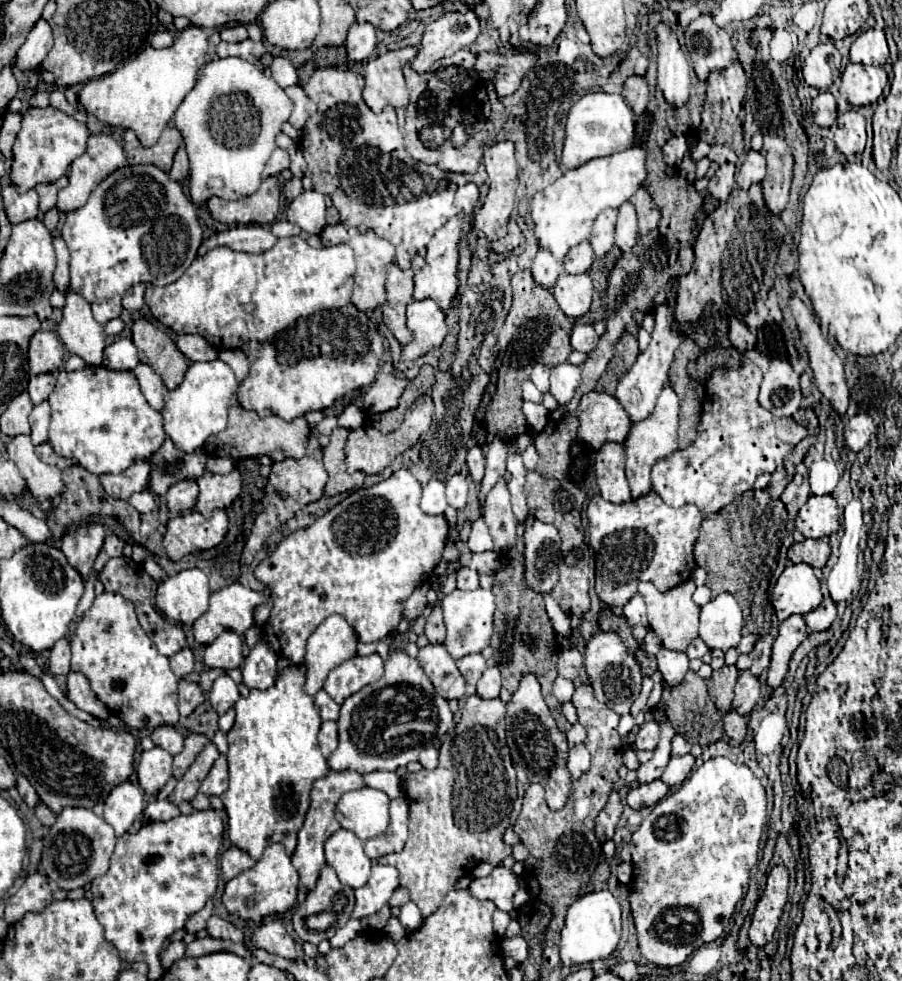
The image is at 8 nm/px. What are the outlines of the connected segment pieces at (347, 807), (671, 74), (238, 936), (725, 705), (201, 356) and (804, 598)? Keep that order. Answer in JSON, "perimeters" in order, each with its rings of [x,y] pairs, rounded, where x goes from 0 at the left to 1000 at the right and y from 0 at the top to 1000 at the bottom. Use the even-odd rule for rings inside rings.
{"perimeters":[[[[411,802],[382,808],[371,821],[371,835],[380,845],[391,847],[398,855],[407,857],[422,851],[431,843],[431,819],[433,814]]],[[[735,23],[728,25],[728,48],[731,48],[731,78],[728,89],[735,93],[737,103],[748,111],[757,109],[764,101],[764,62],[755,52],[751,38]]],[[[236,933],[232,939],[229,939],[229,953],[232,955],[238,955],[238,957],[256,957],[261,961],[267,961],[269,959],[269,951],[254,939]]],[[[802,678],[797,684],[790,684],[788,692],[784,692],[786,708],[788,708],[793,721],[795,721],[799,727],[810,725],[813,700],[815,700],[815,696],[817,696],[817,690],[819,690],[817,680]]],[[[198,341],[196,354],[210,368],[234,368],[243,362],[241,356],[223,341]]],[[[875,574],[857,598],[855,615],[864,633],[879,625],[897,625],[910,615],[910,594],[895,574]]]]}

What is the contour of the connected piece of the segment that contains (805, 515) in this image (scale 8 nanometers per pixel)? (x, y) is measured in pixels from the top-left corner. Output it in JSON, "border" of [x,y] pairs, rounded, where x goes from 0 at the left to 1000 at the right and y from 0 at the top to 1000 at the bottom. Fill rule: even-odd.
{"border":[[[899,505],[886,519],[884,539],[890,547],[917,547],[930,539],[930,517],[921,505]]]}

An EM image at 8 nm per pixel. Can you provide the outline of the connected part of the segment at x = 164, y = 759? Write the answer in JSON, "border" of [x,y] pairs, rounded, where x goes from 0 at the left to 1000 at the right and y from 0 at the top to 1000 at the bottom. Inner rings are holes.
{"border":[[[178,761],[159,766],[152,780],[152,792],[154,792],[156,804],[163,810],[174,810],[190,794],[190,778],[192,778],[192,772]]]}

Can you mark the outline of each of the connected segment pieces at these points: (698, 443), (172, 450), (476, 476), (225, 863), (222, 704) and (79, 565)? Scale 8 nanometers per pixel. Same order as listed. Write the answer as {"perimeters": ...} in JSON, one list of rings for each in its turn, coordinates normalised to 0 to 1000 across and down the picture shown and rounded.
{"perimeters":[[[[839,358],[824,362],[819,376],[795,376],[784,388],[779,423],[773,435],[773,448],[766,456],[748,460],[728,470],[722,480],[724,501],[744,515],[755,517],[768,513],[777,523],[795,523],[817,505],[835,498],[835,492],[846,482],[857,482],[873,462],[895,443],[895,437],[877,425],[859,427],[841,409],[844,384],[853,374],[853,366]]],[[[185,448],[178,458],[165,468],[167,490],[165,501],[181,505],[192,492],[203,488],[221,488],[227,482],[229,462],[227,458],[216,458],[214,462],[198,460],[190,448]]],[[[533,456],[520,458],[520,462],[518,462],[518,476],[520,476],[520,484],[522,484],[524,492],[533,492],[535,480],[538,480],[538,464],[535,464]]],[[[254,863],[247,872],[245,872],[245,894],[247,898],[254,898],[258,894],[263,894],[267,888],[274,888],[283,882],[283,878],[267,867],[265,863]]],[[[252,686],[236,694],[236,700],[232,704],[232,717],[243,729],[247,729],[252,723],[256,723],[263,717],[263,713],[265,713],[263,698],[258,696],[258,692]]],[[[96,533],[70,545],[68,562],[72,564],[79,578],[83,578],[92,586],[92,590],[96,590],[108,570],[108,564],[114,558],[114,551],[116,551],[116,537],[112,533]]]]}

